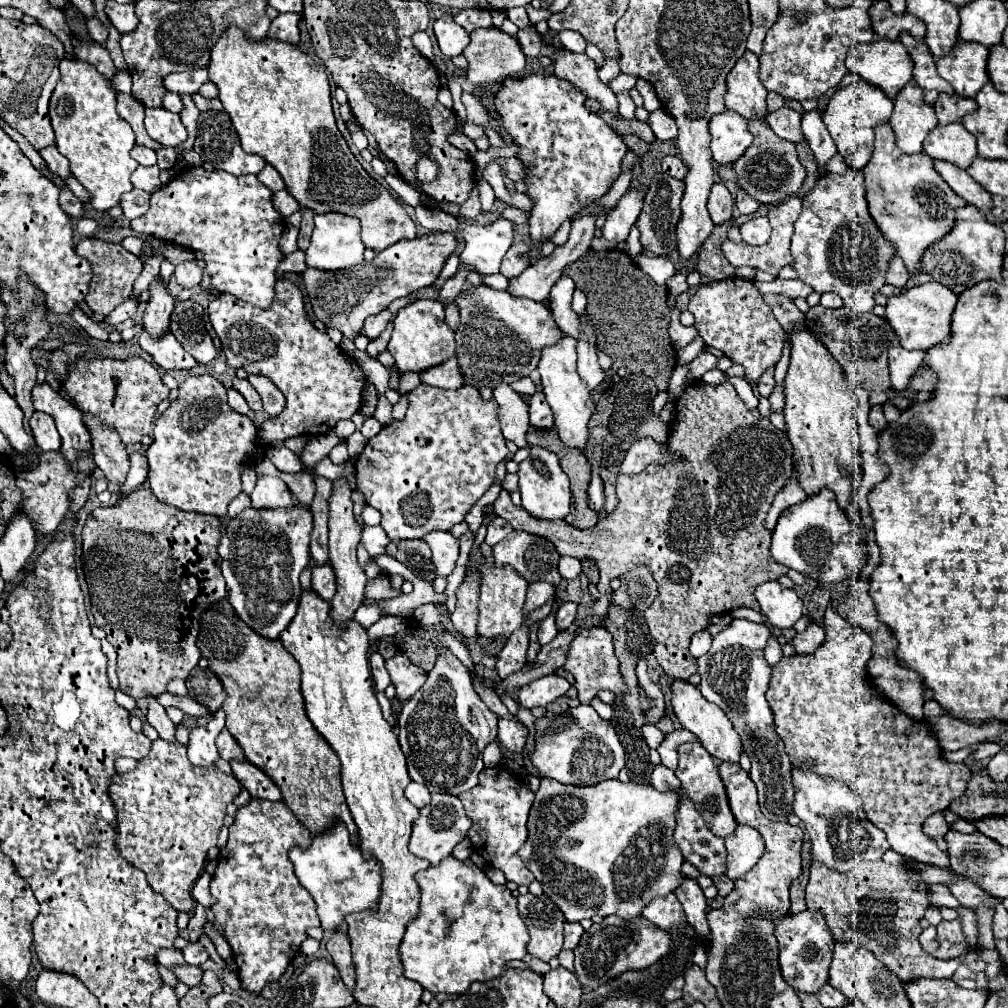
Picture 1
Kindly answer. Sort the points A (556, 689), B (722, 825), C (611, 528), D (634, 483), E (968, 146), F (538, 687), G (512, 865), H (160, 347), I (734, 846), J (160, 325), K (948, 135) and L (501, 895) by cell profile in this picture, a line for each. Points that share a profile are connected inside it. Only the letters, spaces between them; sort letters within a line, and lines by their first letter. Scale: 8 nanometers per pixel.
A F
B
C D
E K
G
H
I
J
L

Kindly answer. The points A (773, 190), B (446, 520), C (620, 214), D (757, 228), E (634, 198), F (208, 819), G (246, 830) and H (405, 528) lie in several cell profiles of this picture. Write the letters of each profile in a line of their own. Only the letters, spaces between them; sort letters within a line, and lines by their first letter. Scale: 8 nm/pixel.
A
B H
C E
D
F
G

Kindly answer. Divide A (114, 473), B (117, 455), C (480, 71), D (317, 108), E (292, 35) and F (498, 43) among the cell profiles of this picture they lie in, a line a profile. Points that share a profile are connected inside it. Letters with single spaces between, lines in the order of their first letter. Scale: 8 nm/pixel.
A B
C F
D
E

